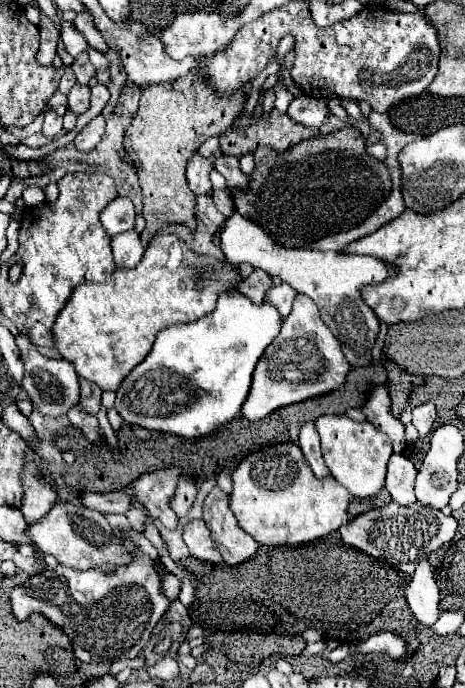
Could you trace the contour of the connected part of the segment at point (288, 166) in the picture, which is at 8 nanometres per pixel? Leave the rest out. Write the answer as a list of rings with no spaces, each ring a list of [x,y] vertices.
[[[332,117],[330,123],[320,129],[324,135],[298,143],[296,147],[290,147],[282,155],[278,155],[270,147],[256,149],[254,151],[256,169],[250,175],[250,189],[246,193],[232,191],[236,211],[246,219],[254,221],[256,225],[260,225],[282,247],[340,251],[348,247],[348,243],[354,243],[358,237],[364,237],[366,233],[374,233],[384,223],[390,223],[398,217],[398,211],[378,211],[380,203],[388,197],[392,187],[386,165],[366,155],[364,151],[366,139],[362,139],[358,129],[354,129],[352,125],[340,129],[336,127],[338,121],[340,121],[338,117]]]

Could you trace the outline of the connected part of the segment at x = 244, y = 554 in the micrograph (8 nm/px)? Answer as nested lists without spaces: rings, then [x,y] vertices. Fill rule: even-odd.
[[[214,487],[206,497],[204,521],[228,565],[238,565],[256,553],[258,543],[240,529],[230,509],[230,497],[220,487]]]

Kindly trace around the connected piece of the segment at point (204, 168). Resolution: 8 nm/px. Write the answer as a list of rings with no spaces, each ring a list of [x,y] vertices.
[[[196,153],[190,163],[188,163],[188,171],[186,171],[186,177],[188,177],[188,185],[190,189],[196,193],[196,195],[206,195],[212,191],[212,183],[208,179],[208,173],[212,171],[212,165],[206,157],[202,157],[200,153]]]

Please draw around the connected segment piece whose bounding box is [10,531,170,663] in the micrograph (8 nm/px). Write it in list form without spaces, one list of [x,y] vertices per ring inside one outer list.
[[[120,531],[118,537],[124,541],[126,551],[130,551],[132,561],[126,567],[116,567],[114,571],[98,571],[98,569],[68,569],[64,565],[58,565],[56,569],[46,569],[44,573],[32,575],[24,585],[18,585],[12,589],[10,599],[12,599],[12,611],[16,619],[26,619],[32,613],[42,613],[48,617],[54,625],[62,627],[66,635],[72,641],[74,655],[80,661],[90,661],[90,663],[106,663],[106,661],[118,661],[118,659],[134,659],[138,653],[146,647],[146,643],[152,637],[152,631],[156,623],[162,619],[162,615],[168,611],[170,601],[162,591],[162,581],[154,569],[154,561],[124,533]]]

